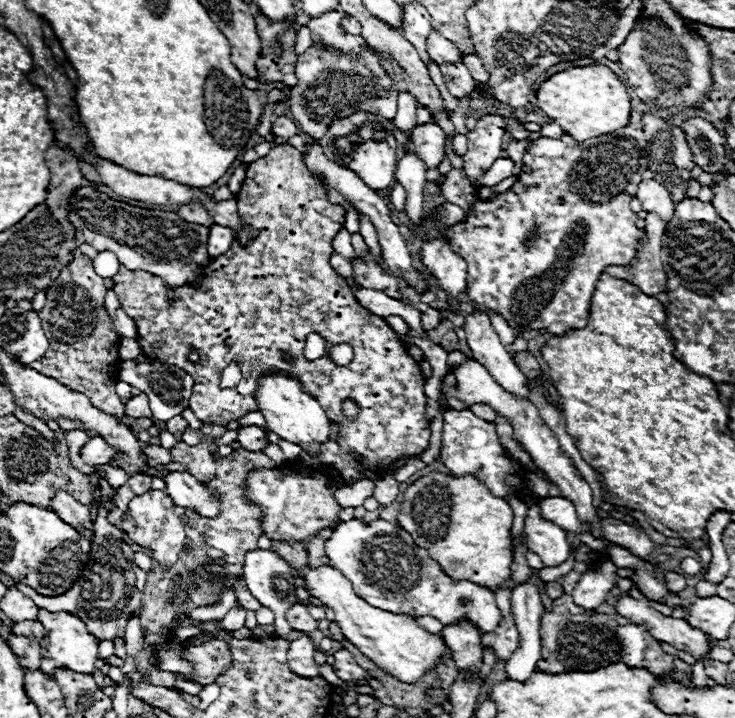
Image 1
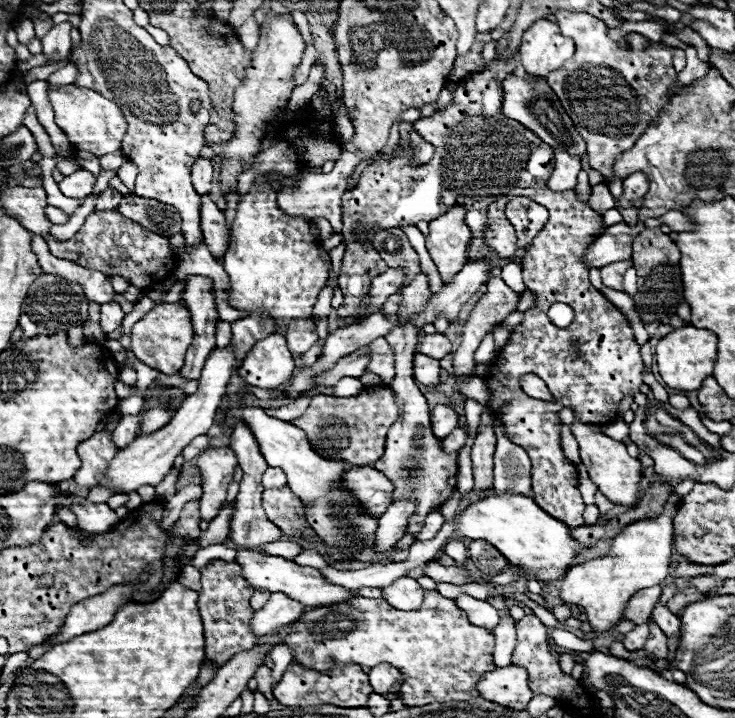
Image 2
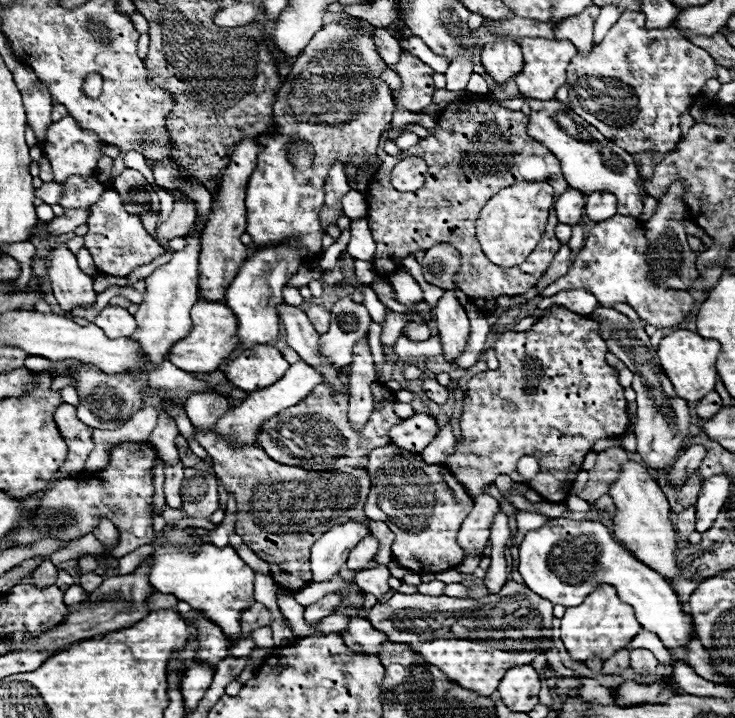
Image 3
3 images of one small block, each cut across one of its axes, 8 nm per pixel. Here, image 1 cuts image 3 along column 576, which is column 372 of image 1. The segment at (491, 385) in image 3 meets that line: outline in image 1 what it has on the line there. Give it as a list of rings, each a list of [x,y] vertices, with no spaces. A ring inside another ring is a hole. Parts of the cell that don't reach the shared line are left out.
[[[276,144],[272,150],[248,168],[246,182],[235,197],[240,208],[240,218],[248,222],[254,230],[260,230],[256,242],[252,246],[238,246],[234,240],[232,250],[220,258],[212,258],[208,270],[204,270],[204,284],[200,288],[184,286],[174,288],[174,300],[168,302],[170,288],[162,278],[144,272],[144,270],[126,270],[118,268],[118,274],[112,276],[114,292],[118,294],[126,314],[136,322],[140,334],[138,342],[142,352],[162,364],[174,364],[194,378],[190,408],[196,418],[212,420],[206,424],[226,426],[230,420],[238,420],[248,412],[258,410],[256,402],[256,386],[258,376],[264,370],[274,370],[278,364],[278,372],[298,378],[302,390],[312,394],[328,414],[328,420],[338,424],[338,444],[344,452],[356,454],[362,458],[362,470],[372,472],[378,478],[386,476],[386,470],[398,458],[412,458],[424,452],[430,440],[430,424],[424,418],[426,410],[426,394],[424,394],[424,376],[414,358],[406,352],[400,336],[384,322],[384,318],[370,314],[364,310],[358,300],[352,296],[352,290],[346,286],[346,280],[340,278],[328,258],[332,250],[332,238],[344,226],[344,208],[330,204],[326,198],[326,190],[318,178],[310,174],[304,164],[304,156],[290,144]],[[308,334],[320,334],[326,340],[326,350],[336,344],[350,344],[354,348],[354,360],[348,366],[336,366],[328,352],[318,360],[304,358],[304,346]],[[196,350],[200,360],[190,362],[188,354]],[[282,352],[294,354],[294,362],[282,360]],[[230,364],[238,364],[242,368],[242,380],[236,388],[220,388],[222,370]],[[352,398],[360,412],[354,418],[344,416],[342,400]]]

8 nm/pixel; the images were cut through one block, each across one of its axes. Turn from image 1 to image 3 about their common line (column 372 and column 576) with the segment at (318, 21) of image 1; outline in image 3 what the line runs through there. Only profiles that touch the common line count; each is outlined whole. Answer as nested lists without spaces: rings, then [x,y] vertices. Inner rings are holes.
[[[622,12],[618,22],[610,28],[606,38],[592,48],[588,56],[576,54],[568,66],[568,80],[558,88],[556,100],[564,102],[570,110],[582,116],[586,122],[596,126],[610,142],[630,152],[636,162],[640,162],[642,178],[652,178],[652,172],[660,160],[640,160],[646,158],[650,150],[654,150],[656,158],[666,156],[676,142],[680,140],[680,114],[686,112],[694,100],[694,96],[704,88],[710,78],[716,78],[716,62],[714,58],[684,40],[676,28],[662,30],[646,30],[644,14],[640,12]]]

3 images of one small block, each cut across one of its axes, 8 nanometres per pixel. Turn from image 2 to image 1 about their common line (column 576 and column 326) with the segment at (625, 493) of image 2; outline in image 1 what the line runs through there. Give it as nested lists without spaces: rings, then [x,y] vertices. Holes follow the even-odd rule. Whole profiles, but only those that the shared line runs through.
[[[268,374],[260,378],[260,386],[256,392],[256,400],[260,406],[260,412],[264,414],[268,422],[268,430],[278,434],[282,440],[288,440],[292,444],[302,446],[304,450],[316,450],[320,454],[320,444],[328,440],[330,434],[330,422],[322,410],[322,406],[308,394],[300,390],[300,384],[296,380],[278,376],[278,374]]]

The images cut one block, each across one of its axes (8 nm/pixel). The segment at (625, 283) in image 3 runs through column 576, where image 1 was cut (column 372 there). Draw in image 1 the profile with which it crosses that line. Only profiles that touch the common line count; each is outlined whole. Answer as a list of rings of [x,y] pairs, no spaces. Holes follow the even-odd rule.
[[[366,254],[364,258],[354,258],[352,260],[352,268],[354,268],[354,280],[360,286],[372,288],[372,290],[382,290],[382,292],[386,292],[386,296],[390,296],[394,300],[402,298],[402,290],[398,286],[398,278],[388,274],[372,258],[372,254]]]

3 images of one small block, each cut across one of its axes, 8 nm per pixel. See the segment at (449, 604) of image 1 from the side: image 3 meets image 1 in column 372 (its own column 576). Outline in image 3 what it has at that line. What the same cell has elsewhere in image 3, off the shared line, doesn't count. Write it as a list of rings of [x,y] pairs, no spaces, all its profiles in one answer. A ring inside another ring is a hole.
[[[550,518],[544,526],[528,532],[522,540],[518,570],[532,592],[566,608],[582,604],[582,600],[602,584],[614,586],[620,600],[634,608],[642,628],[654,632],[670,650],[674,660],[686,662],[686,646],[692,638],[696,638],[692,614],[682,610],[672,586],[658,572],[636,560],[624,546],[620,546],[604,524]]]

